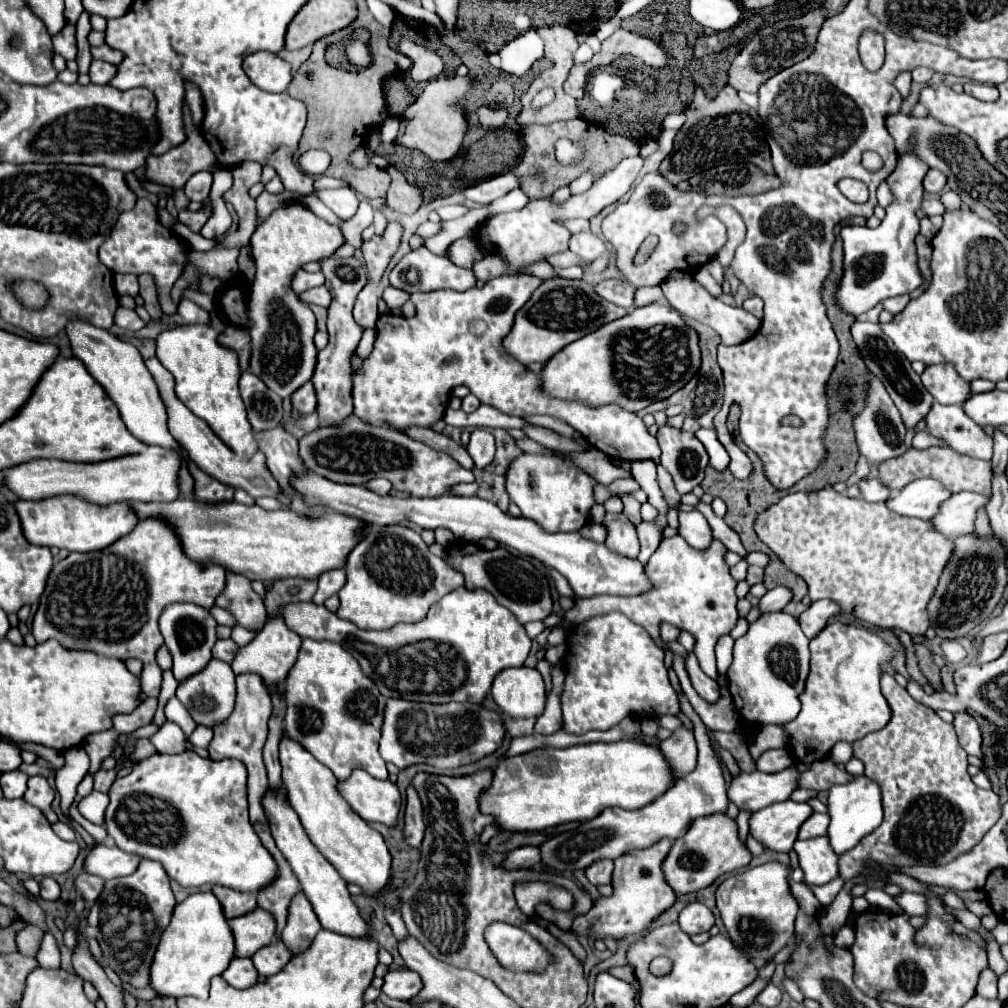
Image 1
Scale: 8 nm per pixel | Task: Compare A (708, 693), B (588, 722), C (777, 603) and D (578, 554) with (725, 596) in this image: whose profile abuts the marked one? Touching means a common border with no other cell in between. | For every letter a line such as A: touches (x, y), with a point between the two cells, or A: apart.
A: touches (701, 668)
B: touches (630, 620)
C: apart
D: touches (623, 596)

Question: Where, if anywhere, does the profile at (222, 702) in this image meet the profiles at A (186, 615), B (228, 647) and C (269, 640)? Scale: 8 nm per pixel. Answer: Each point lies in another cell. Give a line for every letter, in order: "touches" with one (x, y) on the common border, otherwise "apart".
A: touches (197, 672)
B: touches (221, 660)
C: touches (232, 670)

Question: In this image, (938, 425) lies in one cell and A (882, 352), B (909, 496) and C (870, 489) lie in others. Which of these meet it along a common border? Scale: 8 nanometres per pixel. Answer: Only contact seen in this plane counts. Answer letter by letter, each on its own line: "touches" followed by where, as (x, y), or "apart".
A: touches (929, 410)
B: apart
C: apart

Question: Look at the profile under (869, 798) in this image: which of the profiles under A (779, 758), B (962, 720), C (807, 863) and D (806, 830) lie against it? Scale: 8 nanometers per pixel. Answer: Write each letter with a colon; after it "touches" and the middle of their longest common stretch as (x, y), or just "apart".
A: apart
B: apart
C: touches (830, 846)
D: touches (829, 824)

